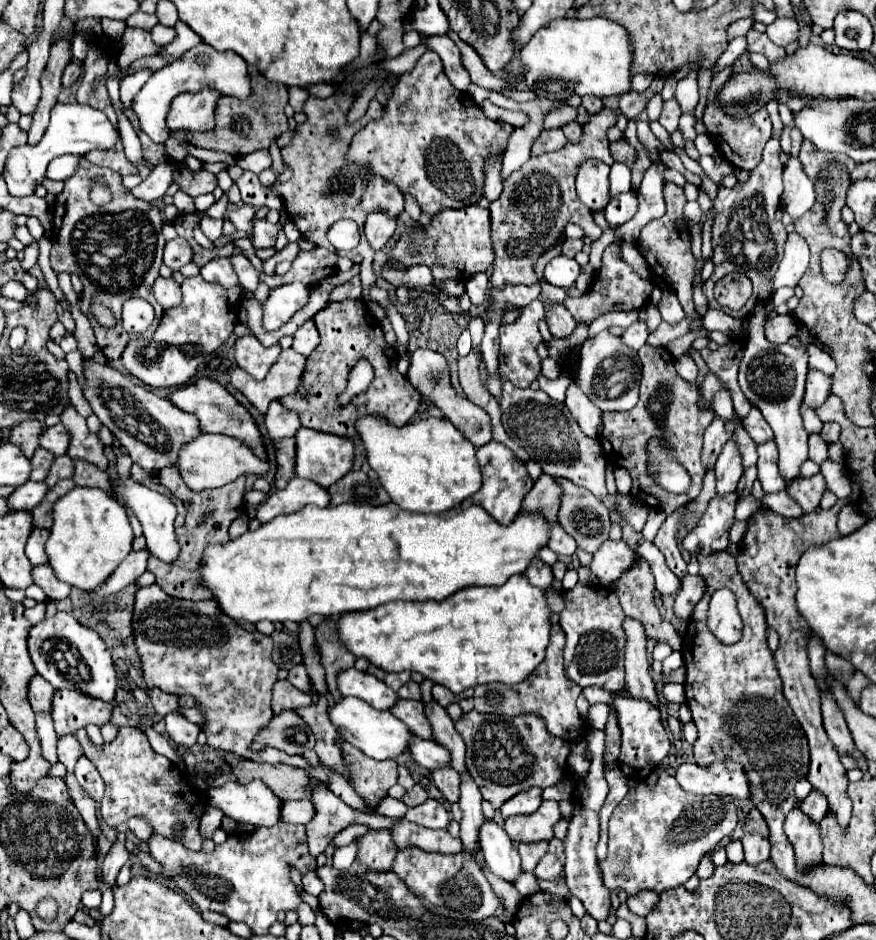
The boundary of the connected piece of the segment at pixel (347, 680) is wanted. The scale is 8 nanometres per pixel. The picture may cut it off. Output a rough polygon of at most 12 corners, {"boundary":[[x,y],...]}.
{"boundary":[[357,669],[341,671],[339,691],[389,711],[399,695]]}

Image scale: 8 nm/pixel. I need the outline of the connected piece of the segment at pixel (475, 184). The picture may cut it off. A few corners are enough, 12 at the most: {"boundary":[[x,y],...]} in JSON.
{"boundary":[[433,51],[395,83],[349,161],[433,217],[481,199],[511,125]]}

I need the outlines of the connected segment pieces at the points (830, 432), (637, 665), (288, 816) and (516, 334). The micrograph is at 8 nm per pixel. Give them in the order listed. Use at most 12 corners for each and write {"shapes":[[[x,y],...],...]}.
{"shapes":[[[825,423],[821,437],[827,443],[839,441],[839,425]],[[625,619],[625,689],[659,709],[645,629]],[[285,801],[281,819],[307,825],[313,819],[313,803]],[[539,299],[501,327],[499,373],[529,387],[541,371]]]}

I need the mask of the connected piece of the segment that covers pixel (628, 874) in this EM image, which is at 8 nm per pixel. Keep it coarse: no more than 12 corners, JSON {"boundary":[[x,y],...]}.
{"boundary":[[663,771],[609,819],[615,893],[673,889],[737,825]]}

